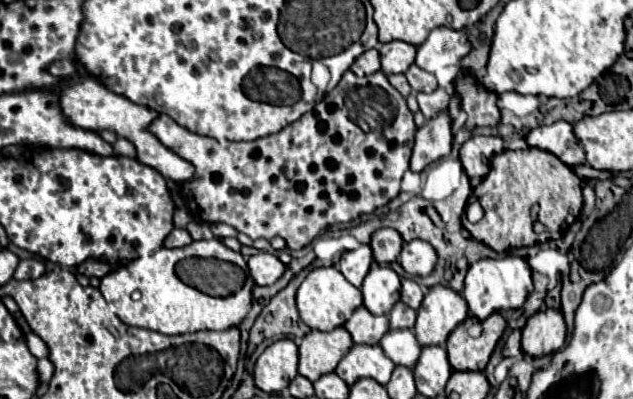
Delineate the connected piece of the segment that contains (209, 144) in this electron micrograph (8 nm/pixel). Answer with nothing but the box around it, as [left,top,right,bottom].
[149,70,417,250]

